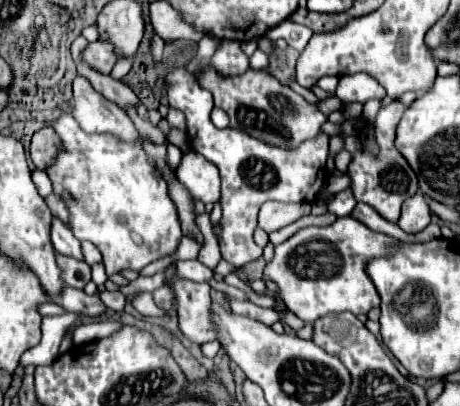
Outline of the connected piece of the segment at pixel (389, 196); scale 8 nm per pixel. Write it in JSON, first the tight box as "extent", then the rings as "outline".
{"extent":[348,100,418,222],"outline":[[[392,100],[390,104],[382,106],[380,112],[376,114],[374,122],[364,122],[366,128],[374,126],[374,142],[378,152],[372,154],[370,150],[362,148],[360,152],[356,152],[352,156],[352,162],[348,166],[348,176],[350,176],[350,188],[354,192],[354,198],[358,202],[370,204],[382,218],[386,218],[388,222],[398,222],[400,218],[400,206],[406,198],[414,196],[418,192],[418,180],[414,170],[410,168],[410,164],[406,162],[406,158],[402,158],[402,154],[398,152],[398,148],[394,146],[394,138],[396,138],[396,126],[402,118],[402,114],[406,112],[408,106],[404,106],[400,100]]]}

